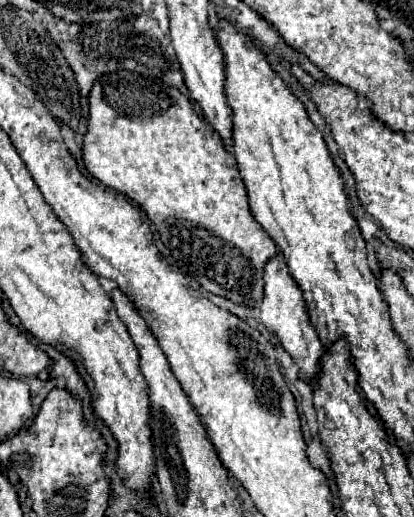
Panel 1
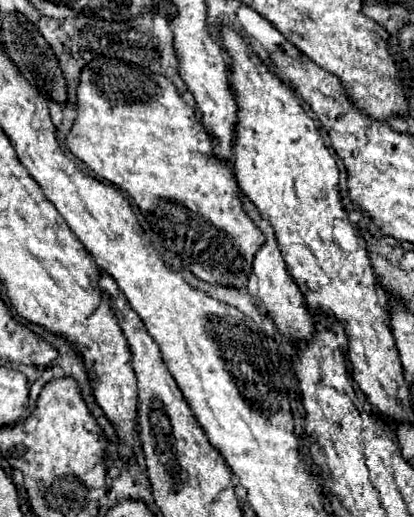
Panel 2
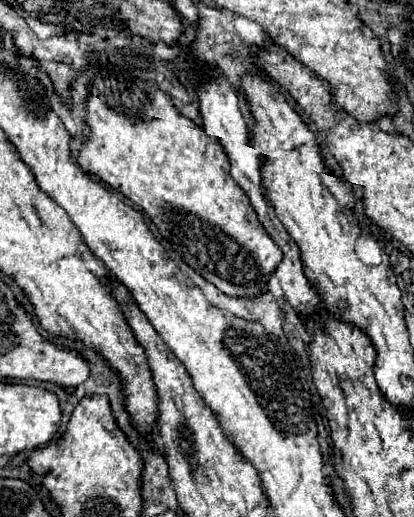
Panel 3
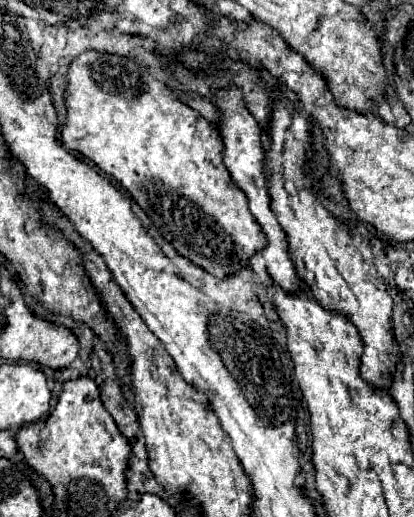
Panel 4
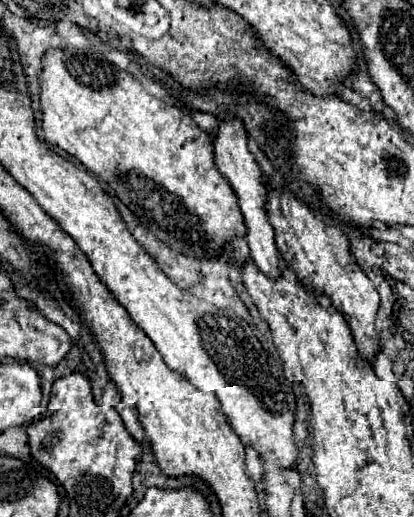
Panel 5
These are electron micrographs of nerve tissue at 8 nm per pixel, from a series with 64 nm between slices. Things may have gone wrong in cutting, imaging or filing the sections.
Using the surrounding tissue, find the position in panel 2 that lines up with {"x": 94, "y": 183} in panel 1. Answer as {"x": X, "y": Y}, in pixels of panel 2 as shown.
{"x": 87, "y": 176}

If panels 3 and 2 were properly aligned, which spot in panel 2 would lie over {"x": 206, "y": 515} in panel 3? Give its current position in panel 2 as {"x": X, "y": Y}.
{"x": 177, "y": 496}

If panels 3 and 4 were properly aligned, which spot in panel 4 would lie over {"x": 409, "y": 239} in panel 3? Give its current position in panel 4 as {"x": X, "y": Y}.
{"x": 395, "y": 232}

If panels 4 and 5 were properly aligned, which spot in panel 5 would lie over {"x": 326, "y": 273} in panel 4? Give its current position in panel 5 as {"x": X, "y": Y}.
{"x": 311, "y": 267}

